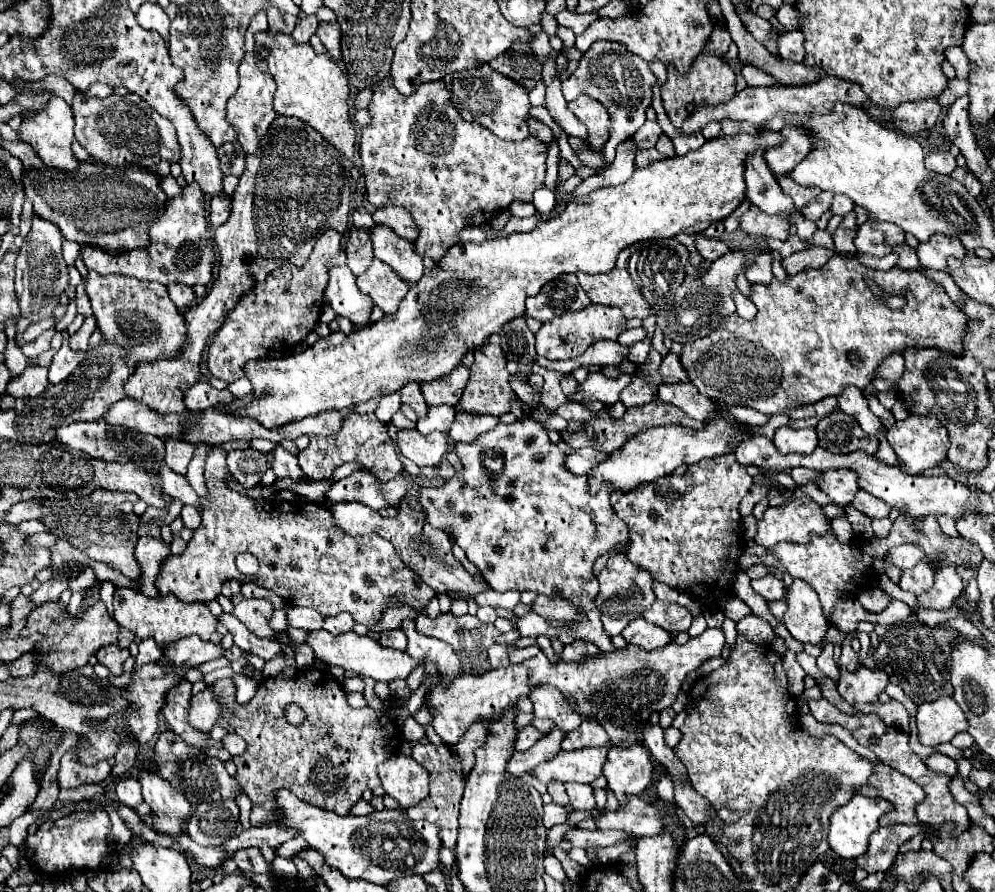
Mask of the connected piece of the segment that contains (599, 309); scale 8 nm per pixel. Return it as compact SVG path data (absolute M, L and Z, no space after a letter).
M589 304L581 312L567 312L563 316L557 316L541 326L537 332L537 354L545 356L549 360L567 360L581 356L591 344L599 340L617 340L617 336L625 330L625 316L617 308Z

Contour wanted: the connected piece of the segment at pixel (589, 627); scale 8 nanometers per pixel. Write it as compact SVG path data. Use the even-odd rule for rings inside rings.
M523 418L513 424L499 424L495 430L485 432L471 444L455 444L455 452L463 460L463 470L449 478L443 486L421 488L421 492L417 492L417 500L425 512L425 520L431 526L455 536L457 544L481 570L485 582L493 590L535 590L545 596L553 596L553 592L557 592L555 598L569 600L581 612L577 620L571 620L565 626L557 628L553 628L534 612L529 612L517 621L517 629L522 637L547 636L549 640L559 640L563 646L585 640L595 644L601 652L615 652L611 638L601 628L601 614L593 604L599 586L591 572L597 556L607 554L617 542L629 540L623 520L619 520L619 516L615 516L611 508L609 488L603 486L597 496L591 496L587 478L573 476L569 470L563 468L565 454L549 442L545 428L531 418Z

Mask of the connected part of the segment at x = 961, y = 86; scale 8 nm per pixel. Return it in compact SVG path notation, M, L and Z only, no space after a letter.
M949 80L949 86L937 96L937 102L941 102L943 108L947 108L949 104L953 104L953 100L957 100L959 96L965 96L969 90L969 82L967 80Z

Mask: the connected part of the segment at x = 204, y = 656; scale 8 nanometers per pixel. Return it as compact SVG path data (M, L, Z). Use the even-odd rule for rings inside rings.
M191 636L191 638L177 640L173 644L167 644L163 648L163 654L165 654L165 662L175 664L175 668L193 668L223 656L223 650L219 644L203 642L201 638Z

